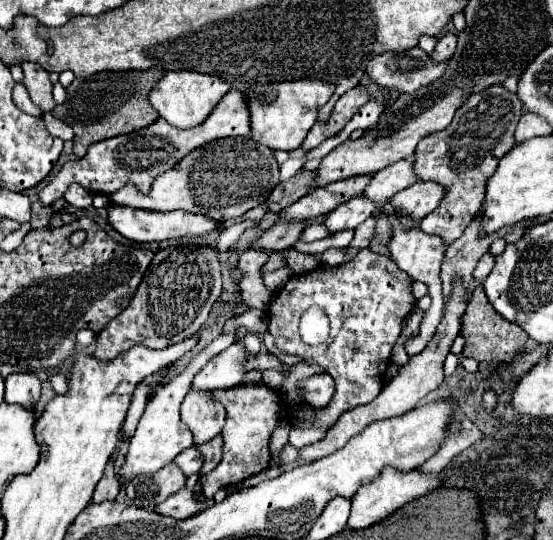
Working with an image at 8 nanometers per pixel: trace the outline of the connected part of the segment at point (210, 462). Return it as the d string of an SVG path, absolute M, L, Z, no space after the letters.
M216 435L214 439L198 445L198 451L204 455L204 467L200 473L210 473L222 459L222 435Z

